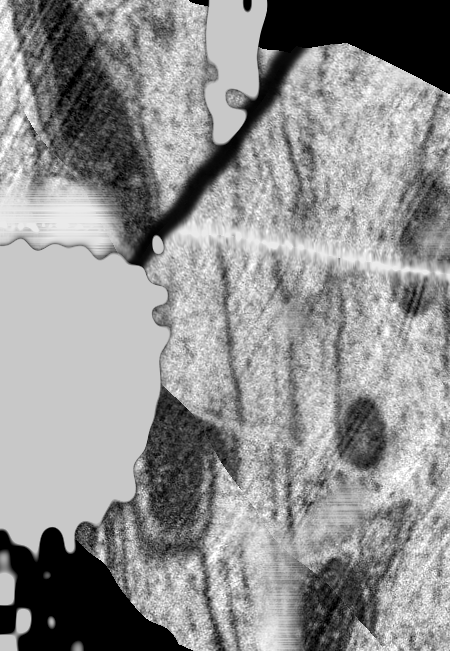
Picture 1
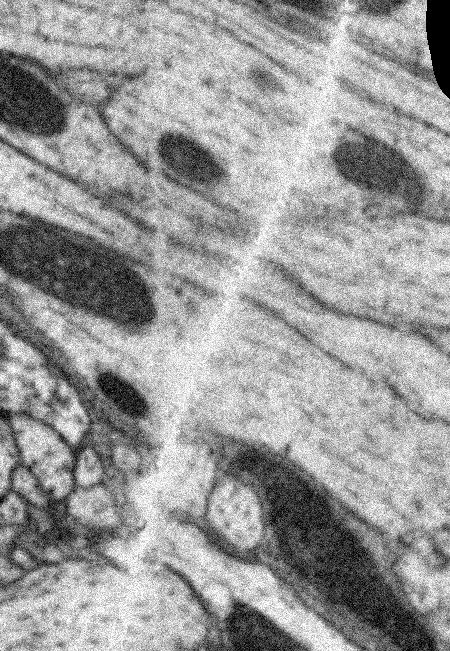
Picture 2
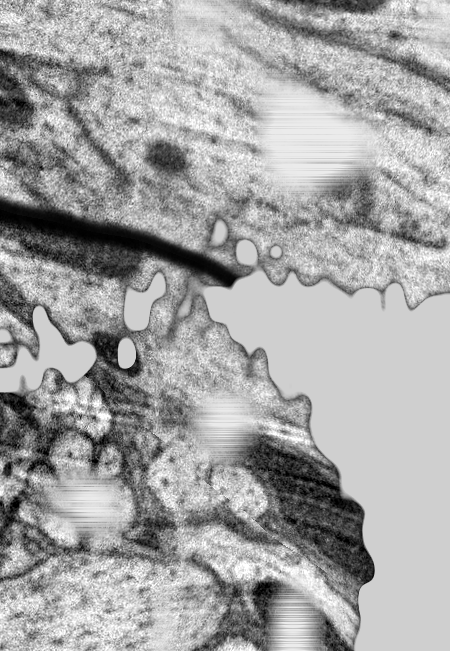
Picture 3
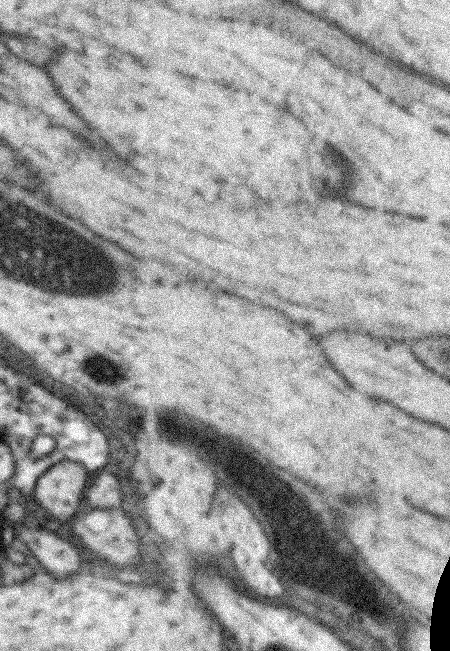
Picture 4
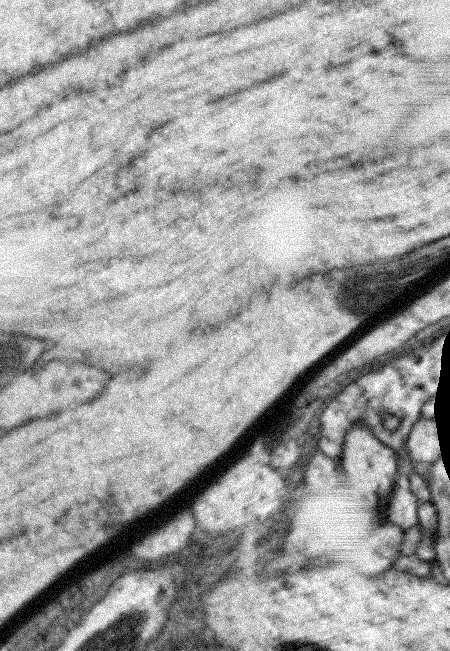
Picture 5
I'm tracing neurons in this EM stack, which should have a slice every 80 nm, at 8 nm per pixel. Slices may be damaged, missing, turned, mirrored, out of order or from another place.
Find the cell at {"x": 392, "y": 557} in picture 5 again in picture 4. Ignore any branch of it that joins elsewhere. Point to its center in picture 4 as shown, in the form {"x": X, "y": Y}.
{"x": 55, "y": 555}

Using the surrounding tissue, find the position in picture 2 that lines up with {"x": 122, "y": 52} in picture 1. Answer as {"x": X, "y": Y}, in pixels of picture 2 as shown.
{"x": 418, "y": 571}

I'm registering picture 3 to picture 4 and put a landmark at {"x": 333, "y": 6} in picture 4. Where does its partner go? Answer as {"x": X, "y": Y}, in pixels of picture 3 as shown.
{"x": 336, "y": 21}

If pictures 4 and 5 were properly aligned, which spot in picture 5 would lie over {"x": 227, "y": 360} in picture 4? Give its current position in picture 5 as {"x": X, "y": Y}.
{"x": 219, "y": 405}

